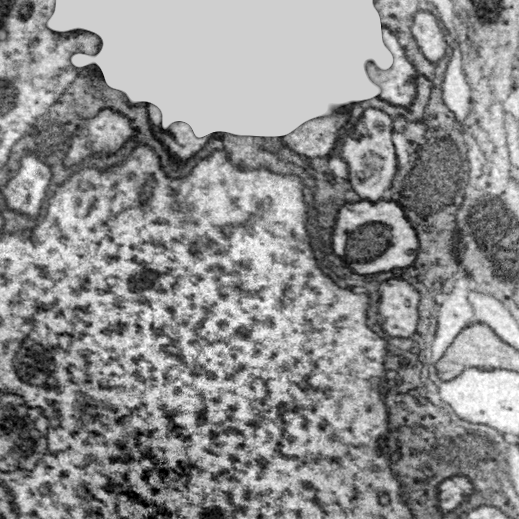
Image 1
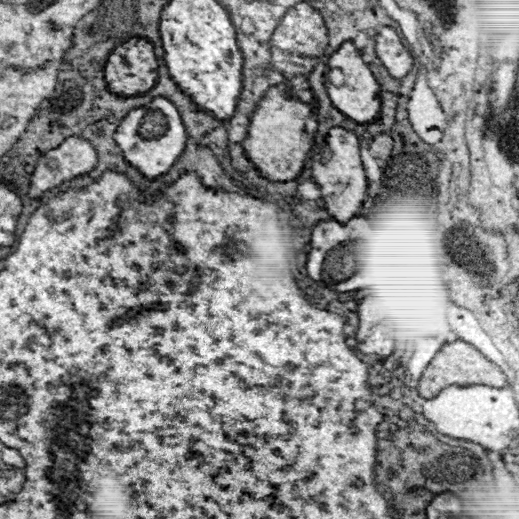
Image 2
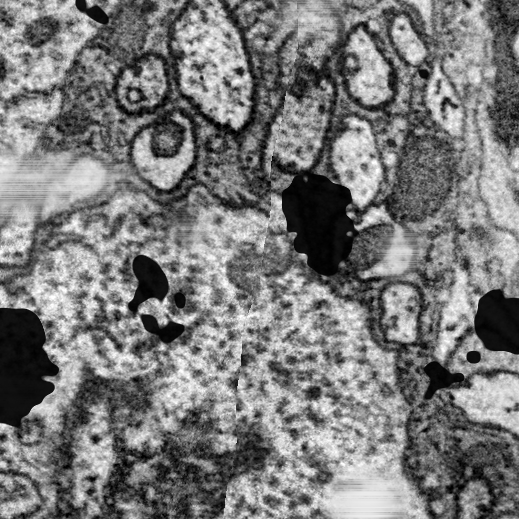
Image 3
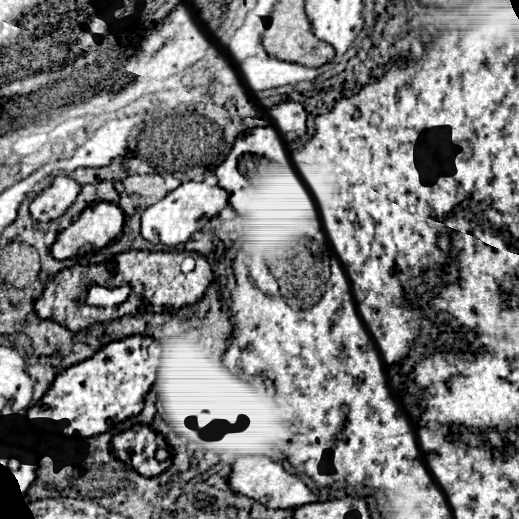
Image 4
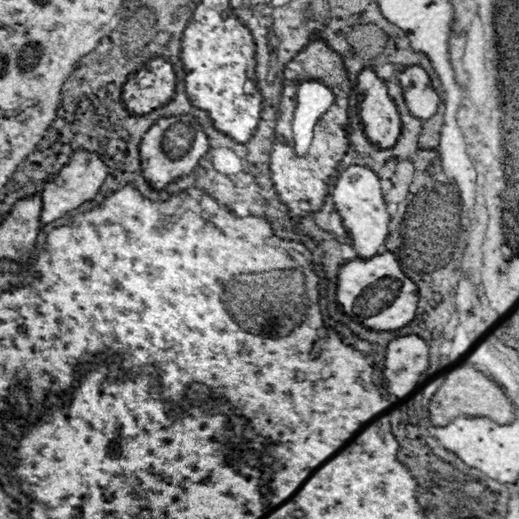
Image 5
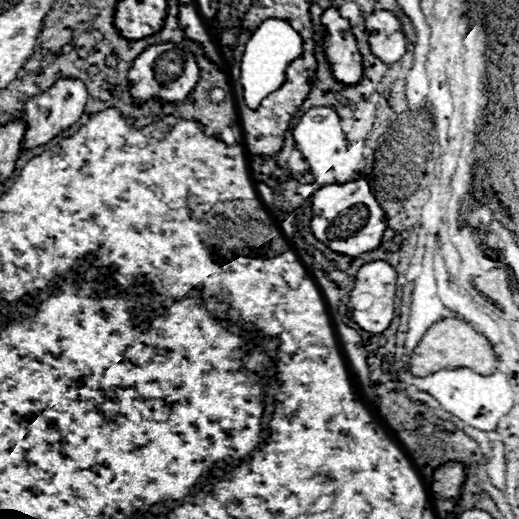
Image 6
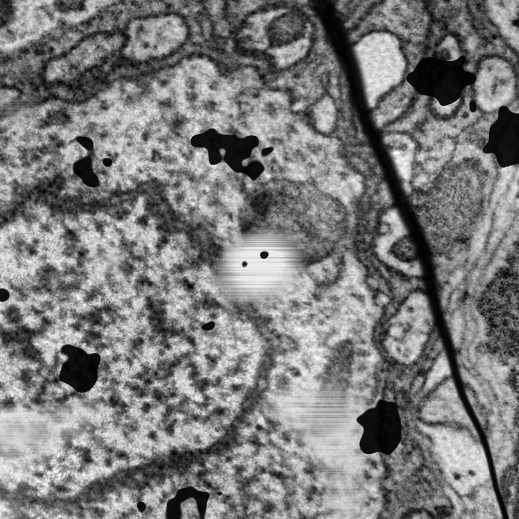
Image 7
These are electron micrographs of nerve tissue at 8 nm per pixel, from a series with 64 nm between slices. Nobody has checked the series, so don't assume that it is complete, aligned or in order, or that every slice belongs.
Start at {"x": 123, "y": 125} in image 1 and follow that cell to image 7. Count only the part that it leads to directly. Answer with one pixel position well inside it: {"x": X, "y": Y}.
{"x": 148, "y": 40}

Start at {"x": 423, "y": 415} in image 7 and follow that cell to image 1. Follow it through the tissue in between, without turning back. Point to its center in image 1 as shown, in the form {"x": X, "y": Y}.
{"x": 478, "y": 347}

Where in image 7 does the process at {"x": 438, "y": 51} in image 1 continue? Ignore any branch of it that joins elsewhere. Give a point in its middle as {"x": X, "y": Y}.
{"x": 495, "y": 86}

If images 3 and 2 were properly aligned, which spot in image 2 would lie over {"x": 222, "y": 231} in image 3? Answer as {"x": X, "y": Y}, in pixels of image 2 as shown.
{"x": 208, "y": 210}

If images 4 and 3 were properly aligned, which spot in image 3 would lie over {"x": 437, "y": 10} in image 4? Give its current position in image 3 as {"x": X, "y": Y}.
{"x": 464, "y": 491}

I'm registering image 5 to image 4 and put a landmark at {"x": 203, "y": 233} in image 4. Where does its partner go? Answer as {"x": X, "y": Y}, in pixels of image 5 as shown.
{"x": 333, "y": 227}

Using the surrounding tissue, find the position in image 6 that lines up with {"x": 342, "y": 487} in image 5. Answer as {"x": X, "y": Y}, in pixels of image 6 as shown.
{"x": 348, "y": 422}

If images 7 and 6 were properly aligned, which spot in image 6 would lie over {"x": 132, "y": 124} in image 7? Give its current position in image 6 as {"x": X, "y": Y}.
{"x": 59, "y": 190}

